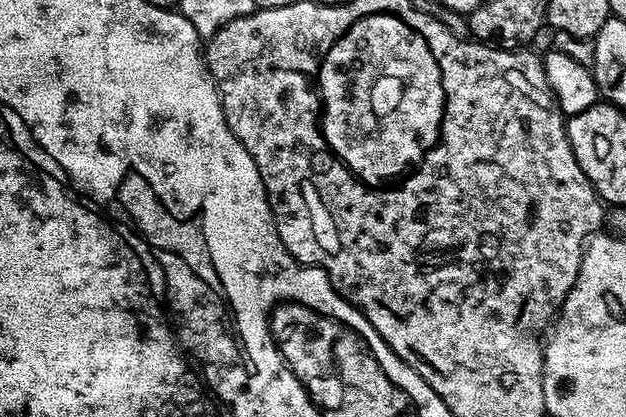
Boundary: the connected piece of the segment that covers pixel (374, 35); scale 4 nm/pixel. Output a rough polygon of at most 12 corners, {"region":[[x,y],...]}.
{"region":[[364,17],[320,62],[327,146],[357,180],[436,136],[423,40]]}

